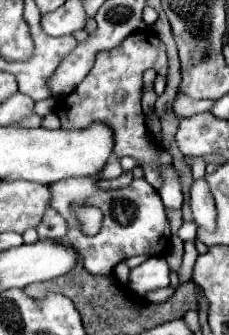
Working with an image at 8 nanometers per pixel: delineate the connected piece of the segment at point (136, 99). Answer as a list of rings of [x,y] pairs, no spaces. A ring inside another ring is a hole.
[[[144,30],[128,36],[122,46],[100,52],[96,56],[96,64],[90,70],[90,74],[84,78],[84,82],[64,98],[62,108],[58,108],[58,118],[62,128],[68,130],[80,130],[88,128],[92,122],[104,122],[114,130],[113,153],[118,158],[132,156],[140,162],[144,168],[148,184],[152,184],[156,190],[162,184],[162,178],[154,164],[170,164],[170,158],[160,158],[156,154],[156,148],[150,144],[146,136],[145,115],[140,106],[142,98],[142,74],[144,70],[154,68],[158,74],[166,74],[168,62],[166,62],[166,46],[158,38],[154,30]]]

